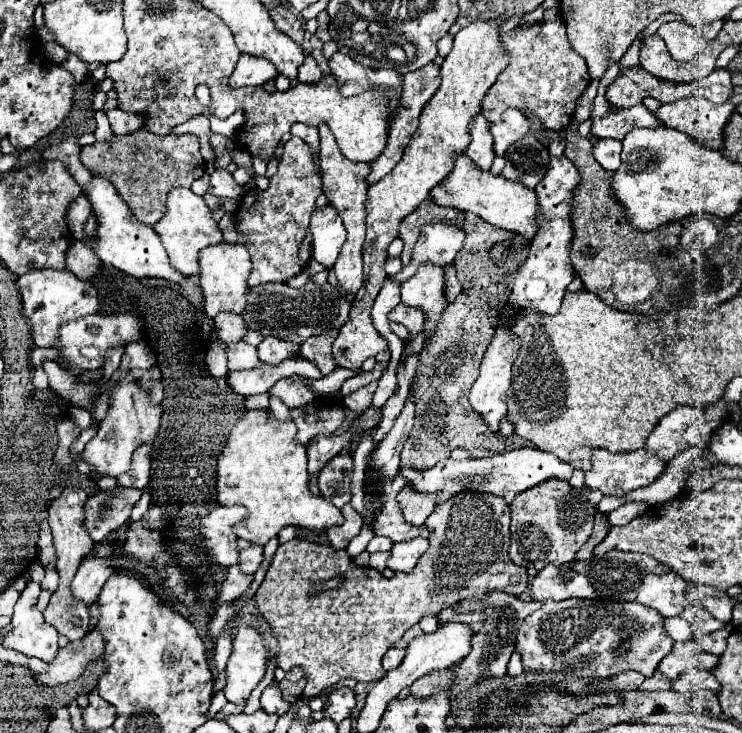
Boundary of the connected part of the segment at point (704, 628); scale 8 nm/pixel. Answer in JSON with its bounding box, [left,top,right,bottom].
[680,607,724,637]

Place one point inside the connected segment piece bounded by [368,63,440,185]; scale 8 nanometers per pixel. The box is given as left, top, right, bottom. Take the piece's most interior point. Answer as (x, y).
(420, 85)

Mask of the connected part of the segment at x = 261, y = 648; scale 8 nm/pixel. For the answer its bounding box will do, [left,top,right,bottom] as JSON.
[224,619,270,703]

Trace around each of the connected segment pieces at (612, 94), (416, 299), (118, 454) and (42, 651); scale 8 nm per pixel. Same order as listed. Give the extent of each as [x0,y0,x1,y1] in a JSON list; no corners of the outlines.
[[606,41,688,107],[402,263,448,339],[82,371,162,479],[2,581,58,661]]

